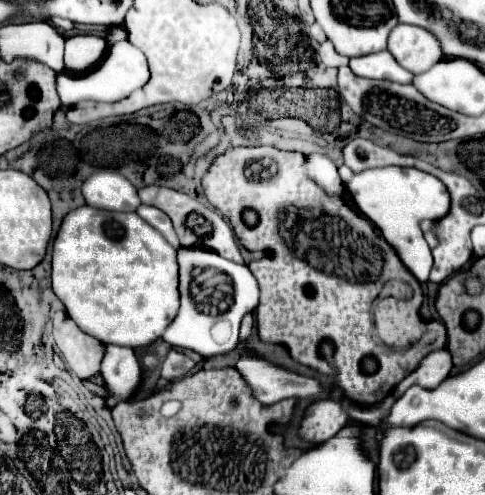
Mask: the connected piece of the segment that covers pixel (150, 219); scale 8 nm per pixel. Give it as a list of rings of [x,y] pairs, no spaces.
[[[141,205],[141,207],[137,209],[137,215],[139,215],[141,219],[145,219],[151,227],[155,227],[173,247],[179,247],[179,239],[177,239],[177,235],[175,235],[175,229],[173,229],[169,217],[167,217],[161,209],[155,209],[155,207],[149,207],[149,205]]]

